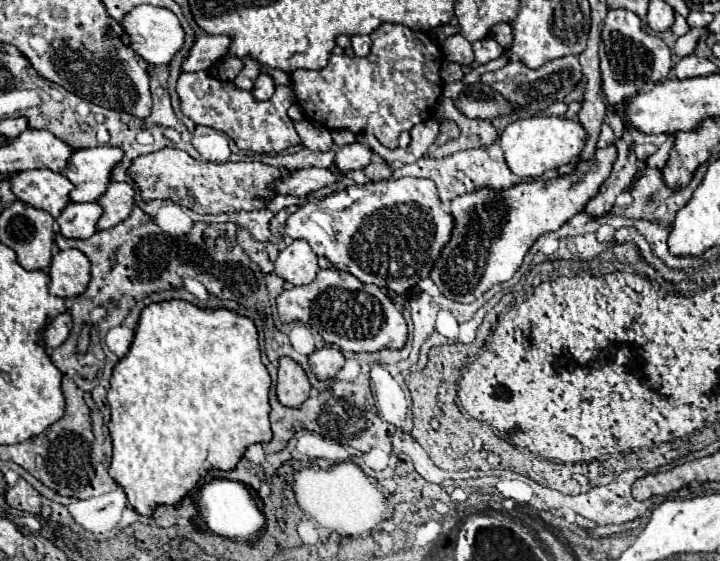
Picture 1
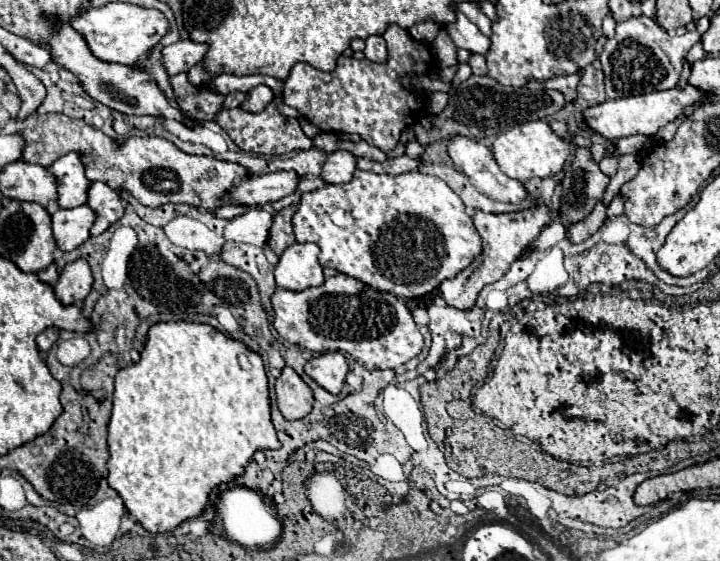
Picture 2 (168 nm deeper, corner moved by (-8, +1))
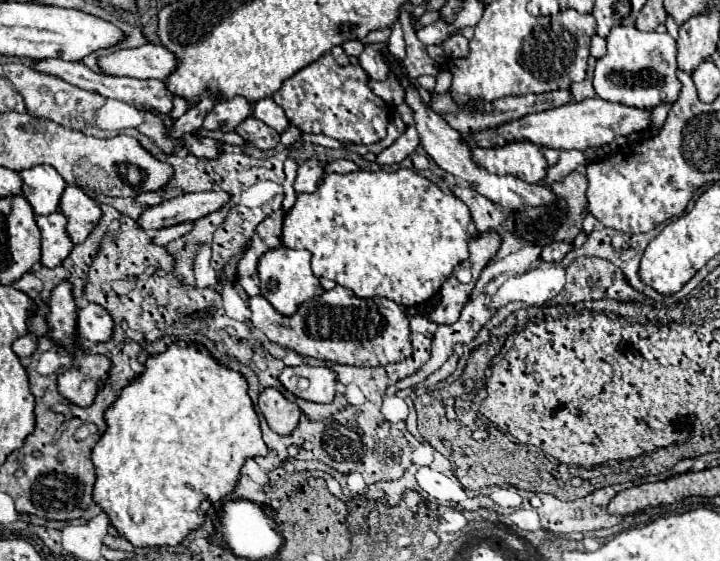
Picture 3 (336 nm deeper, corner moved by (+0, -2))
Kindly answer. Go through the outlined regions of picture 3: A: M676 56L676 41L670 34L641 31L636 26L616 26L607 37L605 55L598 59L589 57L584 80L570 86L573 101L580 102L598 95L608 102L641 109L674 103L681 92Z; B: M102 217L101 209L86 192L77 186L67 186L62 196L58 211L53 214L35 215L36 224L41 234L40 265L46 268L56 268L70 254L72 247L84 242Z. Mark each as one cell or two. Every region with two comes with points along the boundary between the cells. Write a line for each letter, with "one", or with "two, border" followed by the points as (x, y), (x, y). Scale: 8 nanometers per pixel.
A: two, border (597, 59), (592, 70), (592, 84), (596, 95)
B: two, border (57, 211), (65, 218), (67, 236), (75, 244)

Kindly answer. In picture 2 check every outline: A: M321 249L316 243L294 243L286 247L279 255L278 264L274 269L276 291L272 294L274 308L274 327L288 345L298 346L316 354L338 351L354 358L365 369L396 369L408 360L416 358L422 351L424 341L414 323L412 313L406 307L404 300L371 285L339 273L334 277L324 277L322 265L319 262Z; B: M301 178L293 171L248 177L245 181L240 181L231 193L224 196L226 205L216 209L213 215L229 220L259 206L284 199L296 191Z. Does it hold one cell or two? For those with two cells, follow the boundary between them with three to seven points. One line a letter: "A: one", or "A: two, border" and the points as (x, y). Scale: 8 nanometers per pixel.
A: two, border (325, 277), (318, 286), (308, 286), (301, 290), (277, 288)
B: two, border (227, 202), (242, 204), (257, 207)

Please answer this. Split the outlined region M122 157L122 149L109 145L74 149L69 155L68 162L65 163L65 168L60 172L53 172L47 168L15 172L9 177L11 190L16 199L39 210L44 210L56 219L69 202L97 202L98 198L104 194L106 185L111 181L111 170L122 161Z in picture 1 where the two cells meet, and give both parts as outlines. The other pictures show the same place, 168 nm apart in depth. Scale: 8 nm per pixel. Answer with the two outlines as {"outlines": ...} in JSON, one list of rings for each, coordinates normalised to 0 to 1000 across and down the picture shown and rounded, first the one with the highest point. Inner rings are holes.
{"outlines":[[[[140,258],[128,264],[103,266],[90,291],[90,299],[82,308],[100,324],[101,337],[94,344],[97,360],[126,362],[135,360],[136,353],[147,339],[147,330],[154,323],[154,303],[164,289],[169,287],[171,267],[151,258]]],[[[47,299],[21,307],[13,323],[22,355],[69,380],[75,390],[97,360],[94,344],[101,328],[82,307]]]]}

